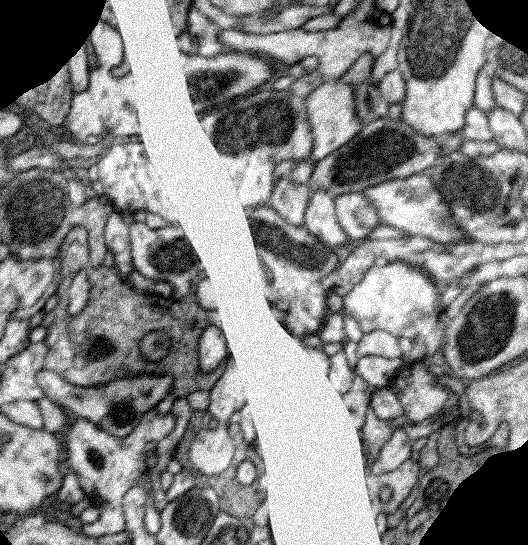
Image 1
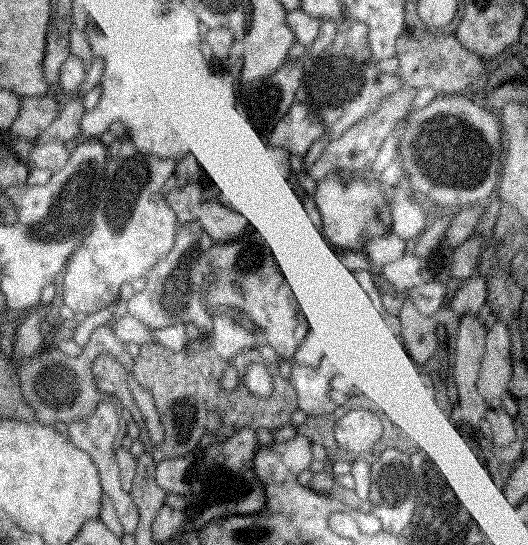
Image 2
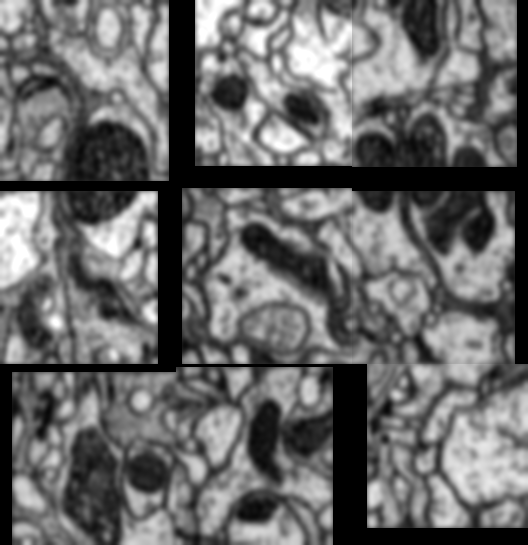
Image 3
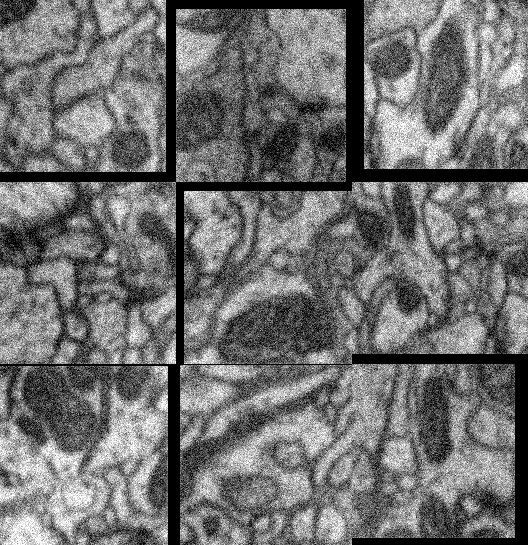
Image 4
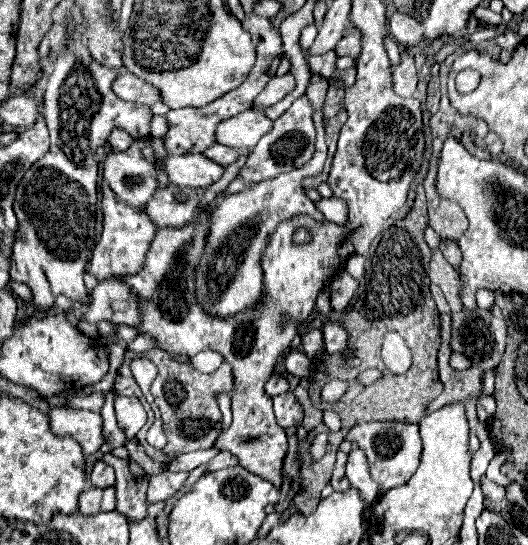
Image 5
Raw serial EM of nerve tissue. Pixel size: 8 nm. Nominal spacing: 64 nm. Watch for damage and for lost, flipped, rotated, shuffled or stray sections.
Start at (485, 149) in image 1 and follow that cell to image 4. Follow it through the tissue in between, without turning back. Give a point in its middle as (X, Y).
(138, 3)

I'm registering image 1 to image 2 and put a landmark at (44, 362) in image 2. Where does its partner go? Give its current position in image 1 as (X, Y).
(49, 181)

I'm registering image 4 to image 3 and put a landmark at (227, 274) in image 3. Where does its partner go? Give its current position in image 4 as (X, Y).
(306, 437)

